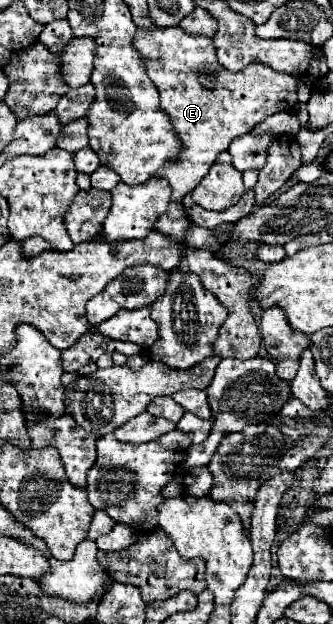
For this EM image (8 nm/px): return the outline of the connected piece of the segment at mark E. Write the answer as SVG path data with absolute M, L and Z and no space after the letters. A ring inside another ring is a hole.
M138 27L134 37L134 49L146 63L148 77L160 93L160 107L170 117L174 133L182 143L182 153L164 165L154 177L164 177L172 189L172 209L156 221L156 231L164 237L180 237L192 221L184 217L180 209L184 197L196 189L196 185L206 177L214 165L218 153L228 151L230 143L252 131L264 117L280 111L294 111L298 97L298 79L286 73L278 73L262 63L250 63L242 73L232 73L224 69L216 59L216 49L212 39L200 35L188 35L180 27L170 29L144 29ZM200 71L210 75L214 89L204 89L200 85Z

